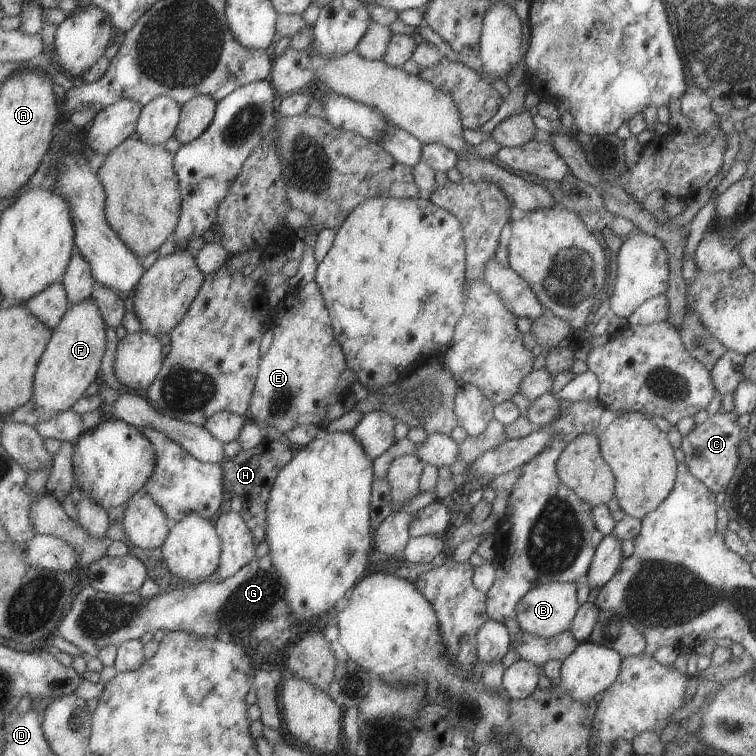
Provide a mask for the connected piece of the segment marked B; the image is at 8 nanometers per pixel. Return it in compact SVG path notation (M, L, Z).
M575 582L539 584L528 590L515 606L515 618L520 630L541 638L551 638L555 634L567 631L578 607L575 601L575 584Z

